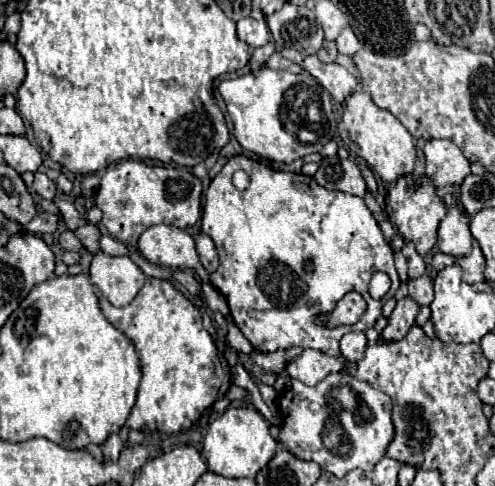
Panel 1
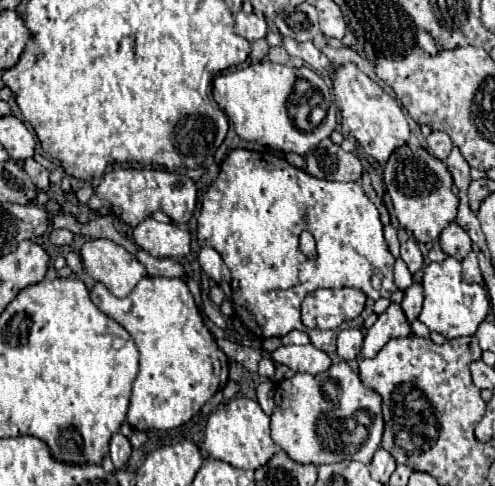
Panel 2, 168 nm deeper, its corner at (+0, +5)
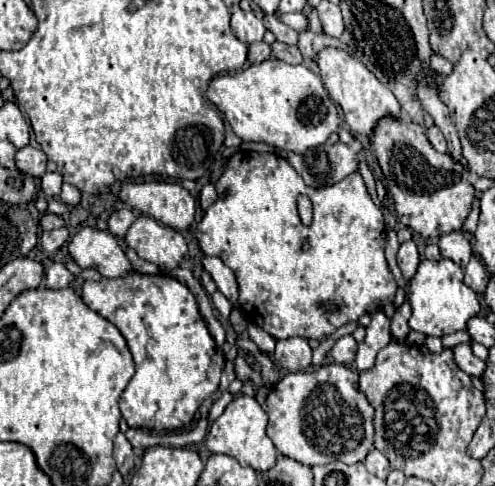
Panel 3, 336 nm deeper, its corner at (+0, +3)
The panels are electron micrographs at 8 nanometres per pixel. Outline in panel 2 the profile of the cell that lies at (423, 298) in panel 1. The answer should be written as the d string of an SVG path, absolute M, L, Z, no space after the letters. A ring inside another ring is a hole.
M414 283L412 287L408 287L404 291L404 301L400 305L402 305L402 311L408 319L408 323L412 323L420 315L422 301L424 301L424 295L422 295L422 285L420 283Z

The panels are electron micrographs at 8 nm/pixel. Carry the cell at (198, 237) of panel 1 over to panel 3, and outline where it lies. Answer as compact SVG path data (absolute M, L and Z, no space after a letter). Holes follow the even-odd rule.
M204 257L202 265L210 273L218 289L234 303L234 307L238 307L238 285L236 285L236 277L232 269L226 267L218 257Z

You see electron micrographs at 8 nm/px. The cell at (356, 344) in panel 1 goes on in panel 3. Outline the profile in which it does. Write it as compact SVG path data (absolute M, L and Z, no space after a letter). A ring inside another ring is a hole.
M344 335L344 337L340 337L340 339L334 343L330 355L334 357L336 363L350 365L350 363L354 361L354 357L356 357L356 347L358 347L356 339L354 339L352 335Z

